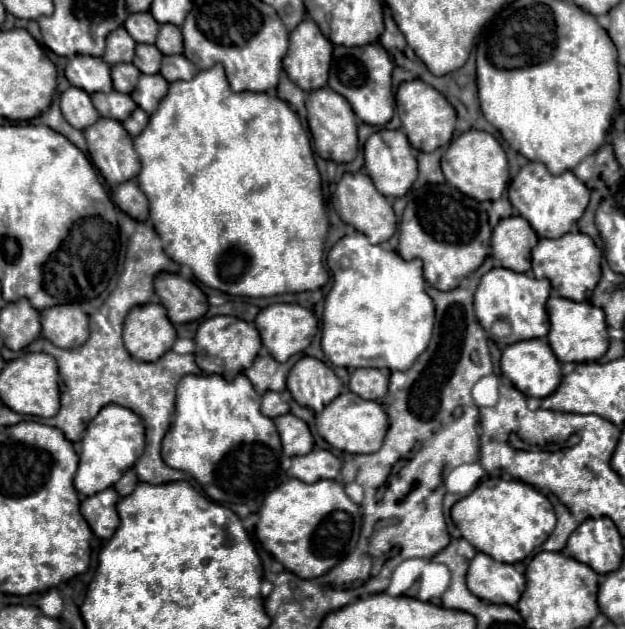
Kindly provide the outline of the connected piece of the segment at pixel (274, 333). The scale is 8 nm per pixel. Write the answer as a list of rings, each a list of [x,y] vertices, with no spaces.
[[[274,303],[270,307],[264,307],[256,315],[254,323],[256,323],[256,329],[260,333],[262,345],[268,349],[268,353],[276,361],[288,361],[292,355],[304,351],[312,343],[312,339],[318,331],[318,321],[312,315],[312,311],[308,311],[300,305],[294,305],[294,303]]]

